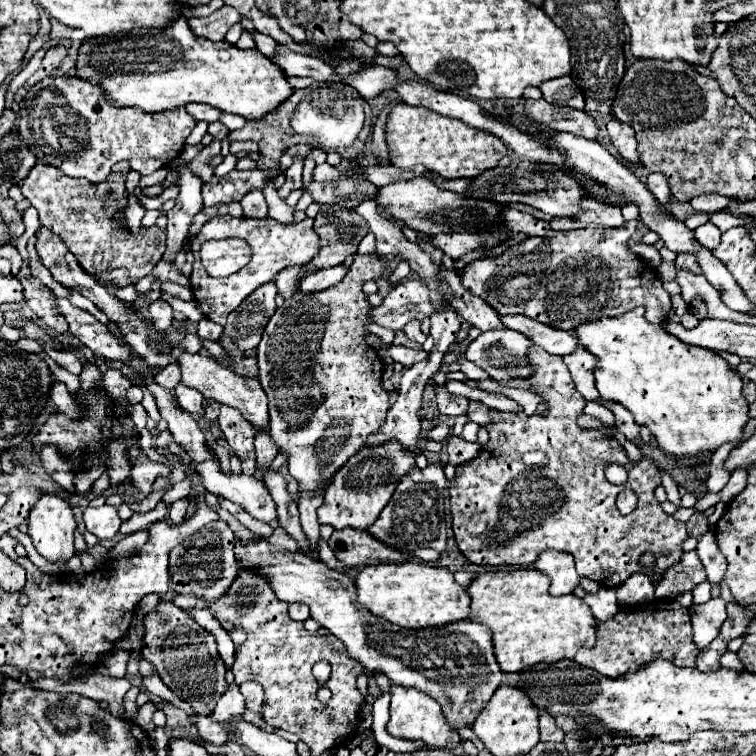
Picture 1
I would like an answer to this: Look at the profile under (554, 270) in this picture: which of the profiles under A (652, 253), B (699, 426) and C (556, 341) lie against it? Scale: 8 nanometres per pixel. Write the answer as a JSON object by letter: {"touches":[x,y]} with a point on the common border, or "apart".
{"A":{"touches":[637,254]},"B":{"touches":[619,314]},"C":{"touches":[539,321]}}

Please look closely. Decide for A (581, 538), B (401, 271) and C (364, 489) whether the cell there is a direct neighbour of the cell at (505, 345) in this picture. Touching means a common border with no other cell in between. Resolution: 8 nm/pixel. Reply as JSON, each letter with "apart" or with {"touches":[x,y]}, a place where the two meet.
{"A":{"touches":[526,360]},"B":"apart","C":"apart"}

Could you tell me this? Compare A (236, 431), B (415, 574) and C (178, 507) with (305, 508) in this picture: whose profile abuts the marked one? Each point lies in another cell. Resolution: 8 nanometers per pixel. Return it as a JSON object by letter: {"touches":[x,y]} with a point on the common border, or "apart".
{"A":"apart","B":"apart","C":"apart"}

